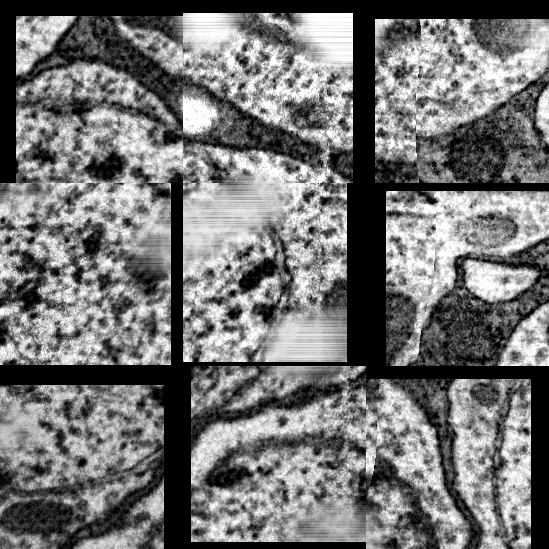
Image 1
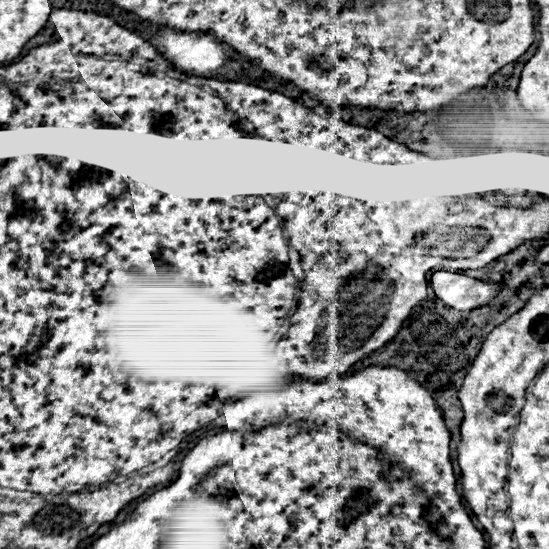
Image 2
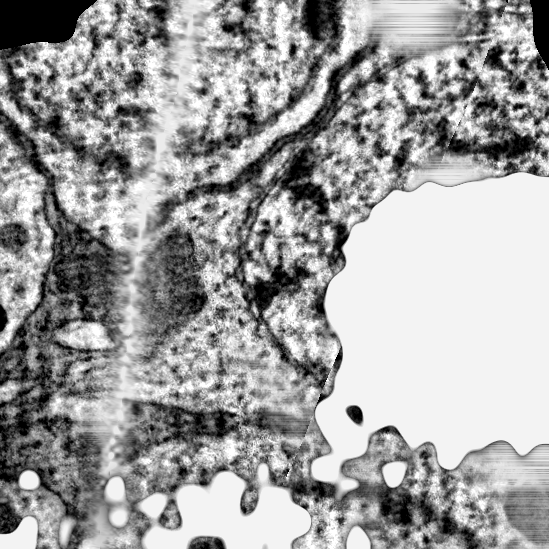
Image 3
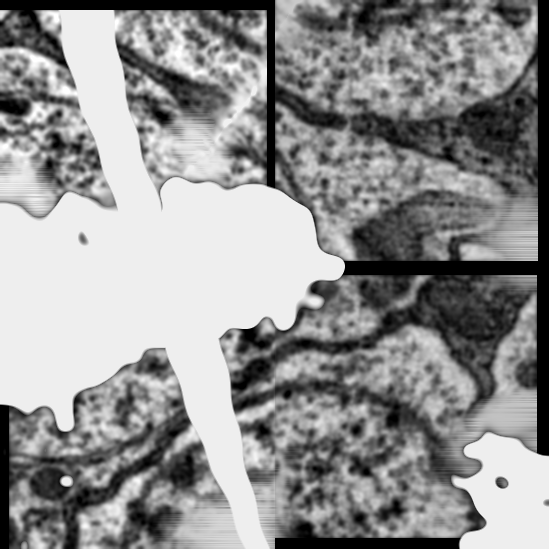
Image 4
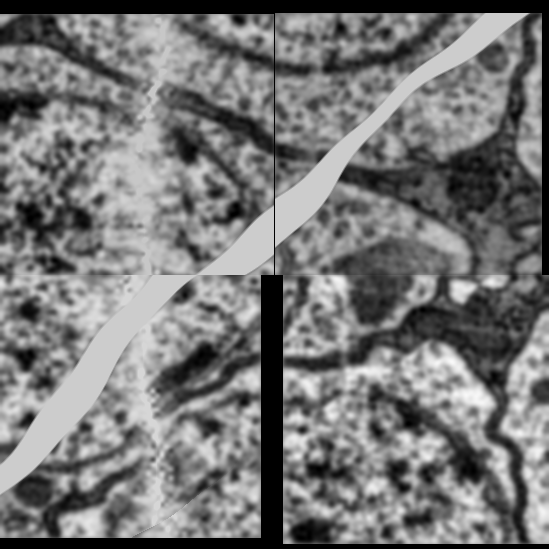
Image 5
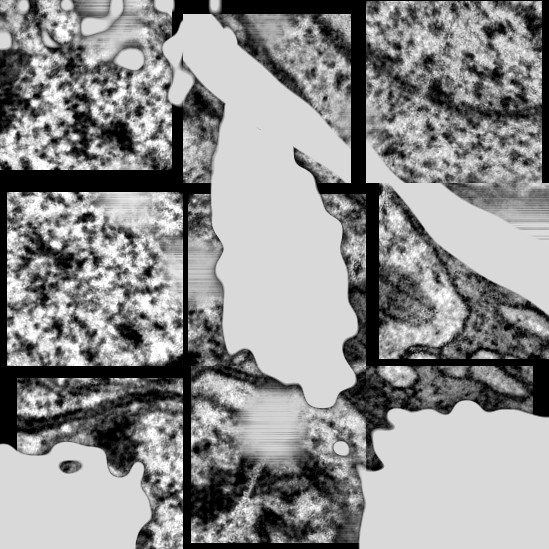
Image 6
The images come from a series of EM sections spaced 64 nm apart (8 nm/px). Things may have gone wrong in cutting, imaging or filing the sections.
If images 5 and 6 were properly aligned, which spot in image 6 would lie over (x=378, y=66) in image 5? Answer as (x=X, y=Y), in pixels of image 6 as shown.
(x=479, y=109)

